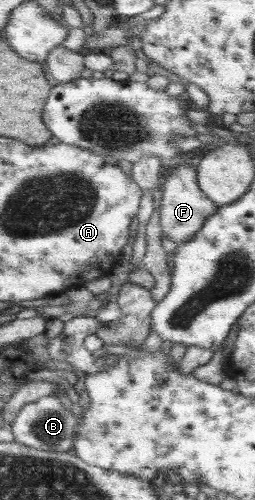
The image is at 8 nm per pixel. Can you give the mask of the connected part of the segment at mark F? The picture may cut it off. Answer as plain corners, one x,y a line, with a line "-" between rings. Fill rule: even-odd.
189,161
181,162
169,177
163,178
161,195
156,200
164,237
179,245
191,241
193,236
203,227
205,220
217,212
218,207
201,191
197,183
196,167
190,165

